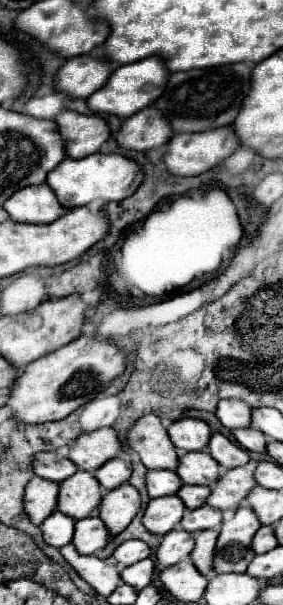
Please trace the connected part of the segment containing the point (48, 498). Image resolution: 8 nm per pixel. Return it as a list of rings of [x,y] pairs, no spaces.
[[[34,477],[28,483],[28,489],[24,493],[24,507],[32,523],[42,525],[44,519],[54,513],[58,491],[60,491],[60,485],[56,481]]]

